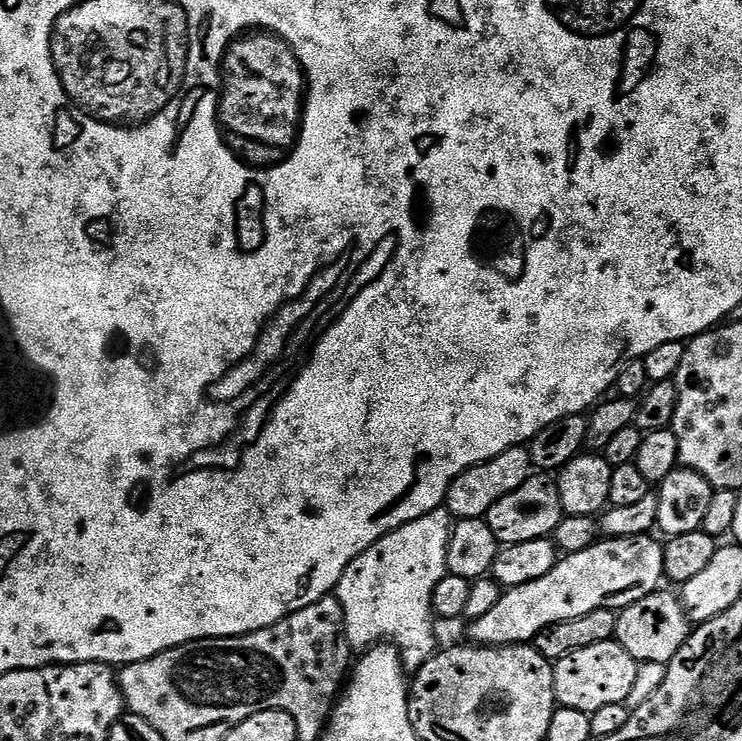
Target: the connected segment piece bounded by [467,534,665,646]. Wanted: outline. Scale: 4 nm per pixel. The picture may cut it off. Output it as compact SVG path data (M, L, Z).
M655 535L635 536L634 538L597 539L586 550L578 554L570 554L557 559L556 565L542 578L534 582L526 582L526 586L507 589L501 595L498 606L494 610L482 614L482 618L471 621L467 625L467 639L477 646L503 646L506 644L528 644L535 641L536 636L546 626L554 626L558 622L566 622L570 618L582 618L582 614L590 614L590 610L610 608L619 610L649 596L661 587L660 580L664 575L664 544L655 540Z

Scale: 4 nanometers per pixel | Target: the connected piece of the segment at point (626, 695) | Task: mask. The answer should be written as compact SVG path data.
M615 639L574 650L574 654L566 654L566 658L555 661L552 670L557 705L591 714L594 710L602 710L602 706L623 704L630 698L639 669L637 660Z

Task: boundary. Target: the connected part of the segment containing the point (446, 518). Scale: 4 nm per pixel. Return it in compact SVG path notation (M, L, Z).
M436 508L414 522L395 528L390 534L374 542L370 550L358 554L358 558L354 558L350 566L346 566L342 578L336 583L334 595L342 606L344 633L348 639L349 649L367 650L381 642L395 644L400 651L400 661L412 674L415 674L437 651L436 628L432 625L432 595L434 586L438 586L438 582L442 582L442 578L449 575L448 543L453 523L454 518L448 513L447 508Z

